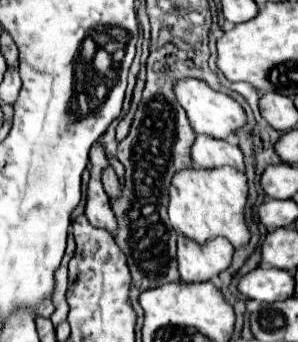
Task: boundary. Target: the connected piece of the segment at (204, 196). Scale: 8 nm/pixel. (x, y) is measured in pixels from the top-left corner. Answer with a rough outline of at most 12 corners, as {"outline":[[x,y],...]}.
{"outline":[[196,167],[174,175],[168,215],[200,245],[250,241],[246,175]]}

